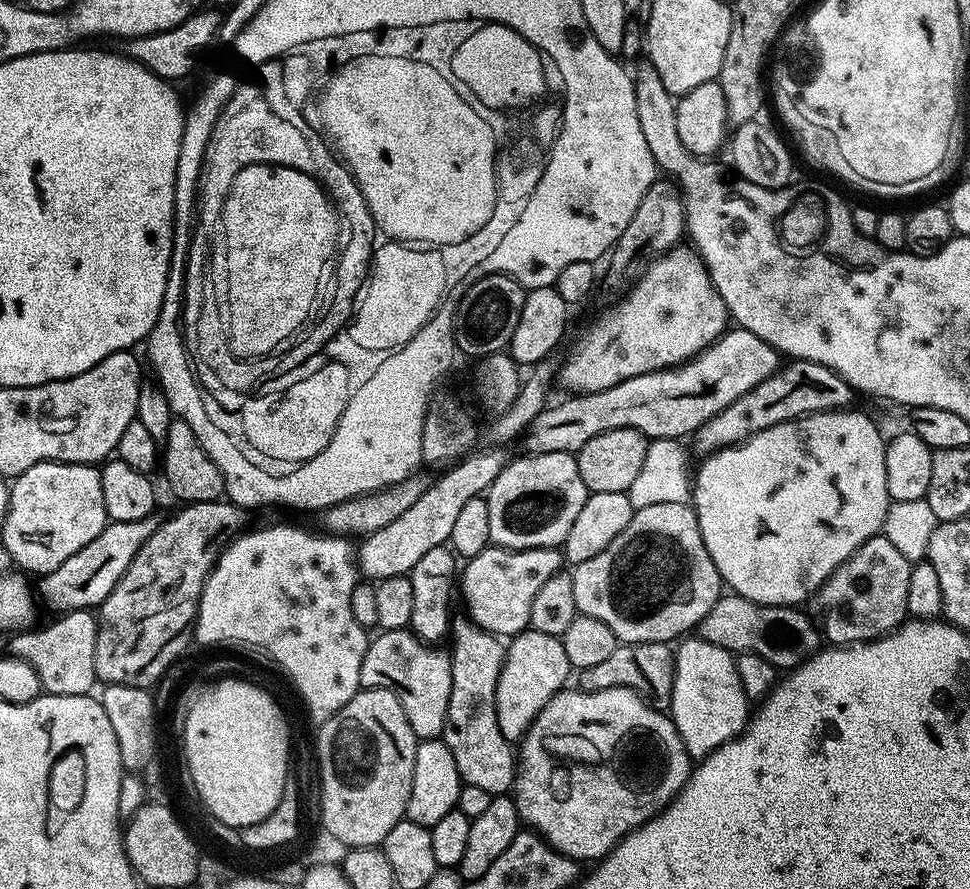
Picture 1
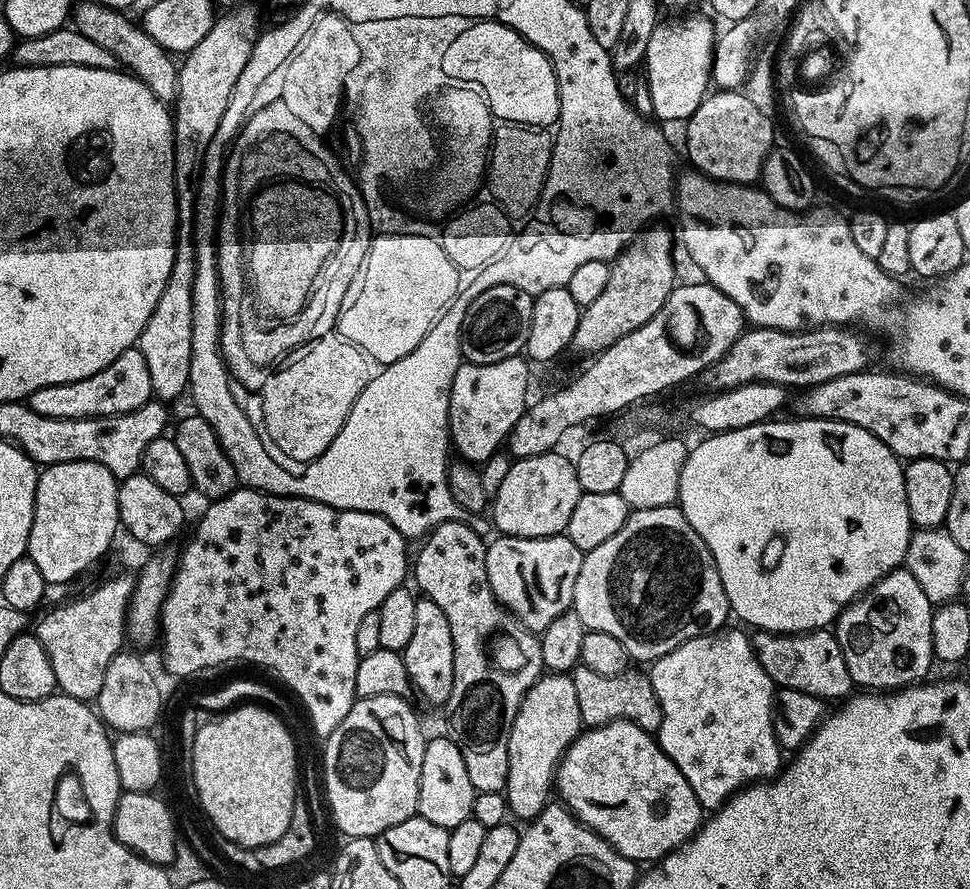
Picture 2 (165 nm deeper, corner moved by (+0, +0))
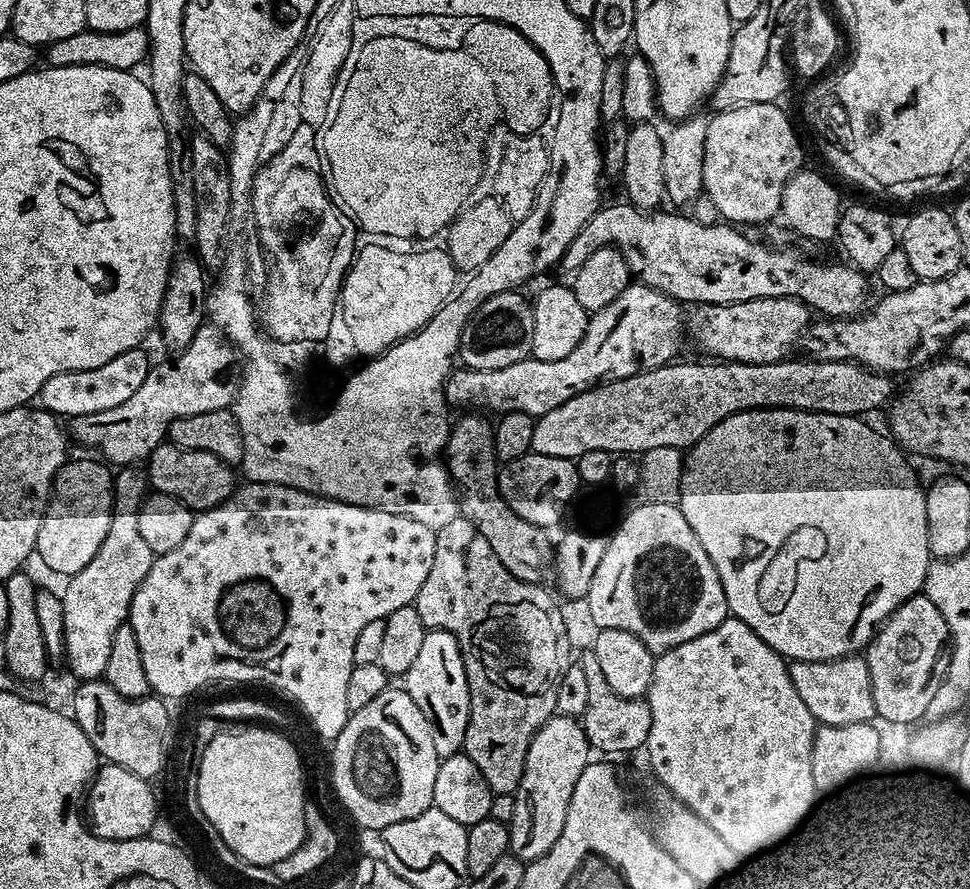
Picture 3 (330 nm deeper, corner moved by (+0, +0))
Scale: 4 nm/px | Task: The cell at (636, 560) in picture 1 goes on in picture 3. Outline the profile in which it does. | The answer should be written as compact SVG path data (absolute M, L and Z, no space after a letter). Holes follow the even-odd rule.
M643 502L637 505L625 514L616 533L608 536L606 554L602 554L602 562L598 562L594 578L590 578L586 605L588 616L597 629L630 630L630 634L637 636L653 654L659 654L714 630L714 626L727 620L730 613L718 570L714 570L710 554L702 550L698 534L690 530L690 522L686 522L679 506Z

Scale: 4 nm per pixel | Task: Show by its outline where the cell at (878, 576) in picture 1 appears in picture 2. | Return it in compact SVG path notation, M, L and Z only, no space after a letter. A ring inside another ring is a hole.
M904 566L886 574L864 595L857 596L851 604L847 604L835 622L834 631L838 638L838 646L842 646L844 651L846 670L850 670L853 685L864 690L886 692L920 684L927 677L924 675L931 670L932 664L934 665L930 638L933 611L932 601L926 596L913 574Z

